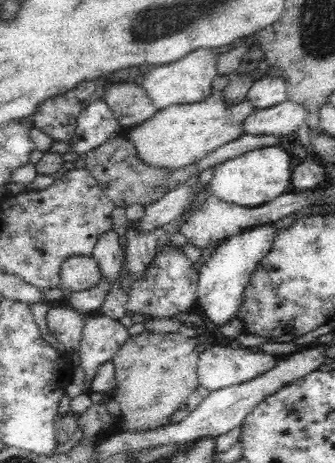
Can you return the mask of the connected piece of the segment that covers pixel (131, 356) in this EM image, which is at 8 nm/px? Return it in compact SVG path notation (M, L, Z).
M144 330L142 333L131 335L130 339L119 347L118 353L112 359L115 367L115 387L110 393L121 408L118 418L122 426L119 431L150 431L171 423L171 415L183 409L190 393L199 387L197 373L199 353L196 346L194 337L185 337L179 332L158 334Z

